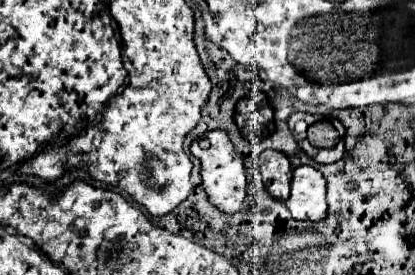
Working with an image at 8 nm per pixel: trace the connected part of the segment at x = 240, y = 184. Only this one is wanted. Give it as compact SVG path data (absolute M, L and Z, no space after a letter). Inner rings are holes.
M209 131L201 139L197 139L195 145L191 145L191 153L201 161L201 185L209 203L227 215L244 211L247 204L245 167L231 147L229 135L225 131Z

